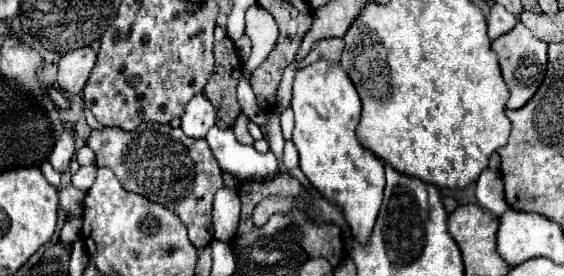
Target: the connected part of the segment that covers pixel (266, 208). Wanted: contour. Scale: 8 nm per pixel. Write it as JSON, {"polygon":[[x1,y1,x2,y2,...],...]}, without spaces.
{"polygon":[[266,198,266,200,262,200,262,202,256,206,252,218,254,218,254,222,256,222,258,226,262,226,264,220,268,220,270,214,274,214,274,212,288,212,290,208,292,208,292,202,290,202,290,200]]}

